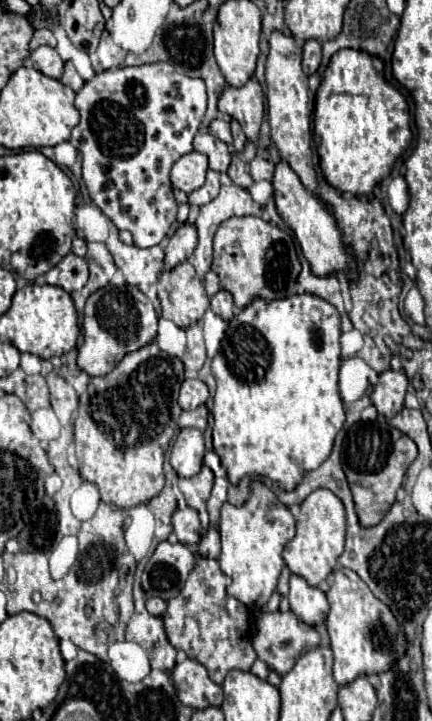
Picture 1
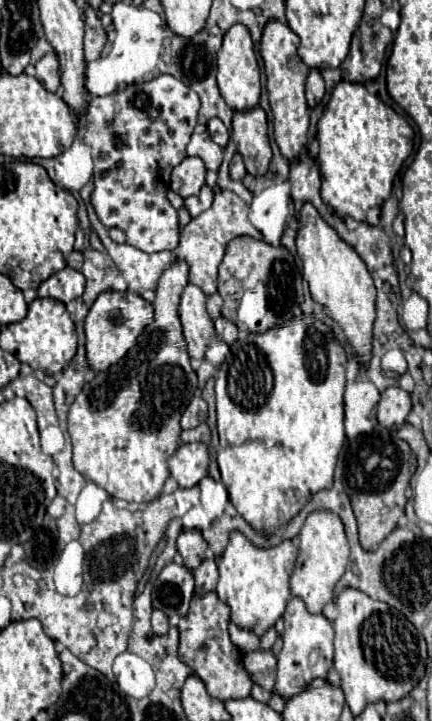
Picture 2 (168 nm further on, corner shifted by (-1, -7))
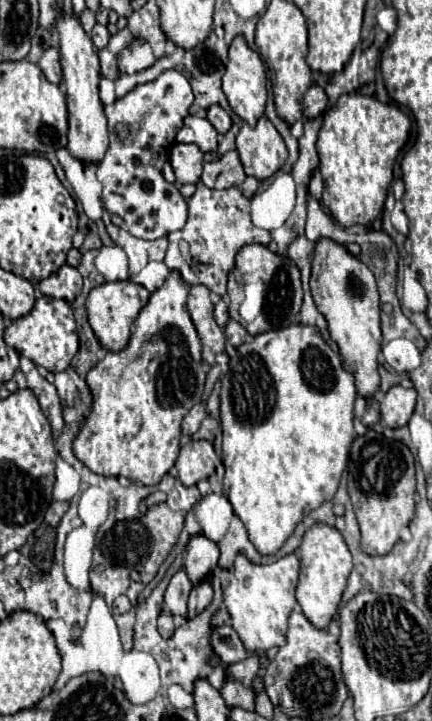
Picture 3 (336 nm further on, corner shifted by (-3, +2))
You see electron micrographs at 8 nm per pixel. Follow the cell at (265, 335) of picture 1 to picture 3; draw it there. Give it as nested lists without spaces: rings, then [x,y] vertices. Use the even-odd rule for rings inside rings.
[[[295,323],[291,327],[283,327],[277,331],[265,331],[255,335],[249,343],[245,341],[243,345],[237,347],[239,357],[235,359],[235,365],[229,367],[225,375],[221,375],[221,427],[223,427],[223,465],[225,465],[225,479],[223,479],[223,493],[233,505],[235,515],[245,523],[245,529],[249,533],[249,539],[257,547],[261,555],[273,555],[279,551],[283,541],[293,533],[295,525],[313,509],[317,509],[323,501],[333,499],[341,473],[347,465],[347,455],[349,455],[349,445],[355,439],[355,429],[353,429],[353,401],[357,395],[355,389],[355,377],[351,371],[343,367],[341,355],[333,351],[325,339],[321,337],[317,327],[311,325],[301,325]]]

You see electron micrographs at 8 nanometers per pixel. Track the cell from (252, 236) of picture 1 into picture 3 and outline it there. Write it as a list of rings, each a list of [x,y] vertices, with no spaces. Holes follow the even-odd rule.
[[[249,243],[239,249],[235,255],[235,267],[229,273],[227,281],[227,297],[229,297],[229,315],[231,319],[239,321],[251,335],[271,331],[271,329],[283,329],[287,325],[293,325],[299,321],[299,309],[303,303],[303,289],[301,289],[301,275],[297,265],[287,257],[273,253],[267,245],[261,243]],[[251,283],[263,285],[263,299],[255,307],[257,315],[249,317],[247,311],[243,315],[243,299],[247,295],[247,287]]]

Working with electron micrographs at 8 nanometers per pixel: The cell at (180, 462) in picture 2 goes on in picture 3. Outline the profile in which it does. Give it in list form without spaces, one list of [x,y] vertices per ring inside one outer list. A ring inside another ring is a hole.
[[[187,441],[179,449],[179,457],[175,461],[183,485],[195,485],[199,479],[207,479],[215,471],[215,459],[217,455],[211,441]]]

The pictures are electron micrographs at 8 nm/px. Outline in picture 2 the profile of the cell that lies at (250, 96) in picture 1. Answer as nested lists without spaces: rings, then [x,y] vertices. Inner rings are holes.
[[[259,106],[247,112],[235,112],[231,138],[237,146],[237,152],[243,156],[247,174],[265,176],[273,158],[265,112]]]

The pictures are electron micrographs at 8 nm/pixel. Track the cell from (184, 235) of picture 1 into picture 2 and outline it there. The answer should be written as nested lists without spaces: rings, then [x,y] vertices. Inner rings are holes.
[[[173,260],[173,264],[161,274],[155,290],[157,296],[153,300],[153,322],[143,330],[143,334],[137,338],[135,346],[123,360],[119,360],[105,372],[97,372],[95,378],[83,386],[69,410],[67,430],[73,442],[73,466],[87,480],[93,480],[117,500],[143,504],[155,500],[161,494],[163,484],[169,476],[167,460],[179,448],[179,420],[183,408],[191,402],[197,390],[197,374],[191,368],[191,356],[187,352],[187,342],[177,314],[181,292],[187,286],[187,274],[189,268],[185,268],[181,260]]]

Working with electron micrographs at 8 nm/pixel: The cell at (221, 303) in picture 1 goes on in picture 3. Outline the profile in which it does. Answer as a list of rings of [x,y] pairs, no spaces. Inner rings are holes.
[[[231,319],[231,321],[225,325],[225,337],[227,337],[227,341],[229,341],[233,347],[239,347],[243,341],[249,339],[249,333],[247,333],[237,321]]]

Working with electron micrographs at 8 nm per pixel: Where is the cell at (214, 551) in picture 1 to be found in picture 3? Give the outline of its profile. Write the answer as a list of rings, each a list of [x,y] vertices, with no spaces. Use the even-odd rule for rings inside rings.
[[[203,579],[199,585],[195,585],[189,593],[189,617],[195,617],[201,613],[213,599],[213,587],[209,579]]]

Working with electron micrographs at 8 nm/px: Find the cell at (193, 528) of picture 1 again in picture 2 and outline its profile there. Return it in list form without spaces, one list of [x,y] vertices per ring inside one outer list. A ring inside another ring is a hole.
[[[183,530],[179,534],[179,538],[177,538],[177,550],[179,550],[183,560],[187,560],[189,556],[199,556],[203,560],[205,552],[207,552],[207,542],[201,536],[201,532],[197,532],[197,530]]]

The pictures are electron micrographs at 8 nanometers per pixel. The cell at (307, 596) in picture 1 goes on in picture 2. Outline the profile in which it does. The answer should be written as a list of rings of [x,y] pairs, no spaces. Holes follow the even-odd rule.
[[[291,598],[285,610],[285,632],[283,632],[283,648],[277,656],[277,682],[273,692],[283,700],[289,700],[309,688],[309,682],[315,678],[327,680],[327,674],[333,666],[333,626],[323,616],[313,616],[307,612],[301,598]]]

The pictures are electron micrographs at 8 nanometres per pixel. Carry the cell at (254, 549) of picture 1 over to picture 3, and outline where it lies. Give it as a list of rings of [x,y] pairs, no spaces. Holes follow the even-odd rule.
[[[289,553],[269,565],[251,563],[245,555],[237,555],[231,567],[231,581],[223,589],[227,611],[231,613],[231,625],[241,637],[243,645],[249,651],[267,651],[273,645],[285,645],[287,619],[295,607],[295,587],[299,577],[299,559],[295,553]]]

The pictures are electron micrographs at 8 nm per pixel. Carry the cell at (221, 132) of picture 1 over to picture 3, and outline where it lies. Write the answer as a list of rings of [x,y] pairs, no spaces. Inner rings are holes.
[[[219,105],[207,109],[207,119],[211,121],[211,125],[213,125],[219,133],[227,133],[229,127],[231,127],[231,117],[229,117],[229,113],[227,113],[225,109],[221,109]]]

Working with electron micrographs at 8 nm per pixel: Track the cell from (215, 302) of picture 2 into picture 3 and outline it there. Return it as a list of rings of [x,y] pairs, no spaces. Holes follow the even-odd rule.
[[[221,297],[215,303],[215,321],[219,327],[225,327],[225,323],[229,321],[229,313],[227,313],[227,297]]]

